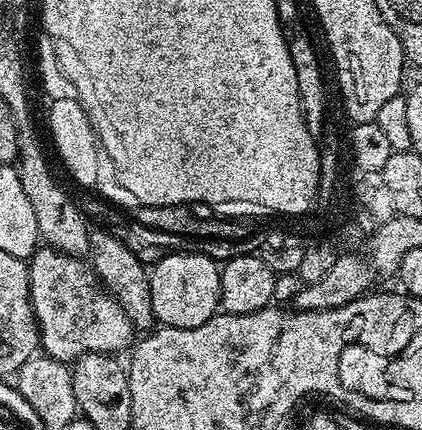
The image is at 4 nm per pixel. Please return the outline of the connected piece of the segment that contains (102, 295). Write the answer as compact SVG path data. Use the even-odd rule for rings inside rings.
M41 246L27 265L30 298L36 325L40 327L43 355L74 362L87 352L120 354L133 343L134 329L126 310L97 279L87 259Z

